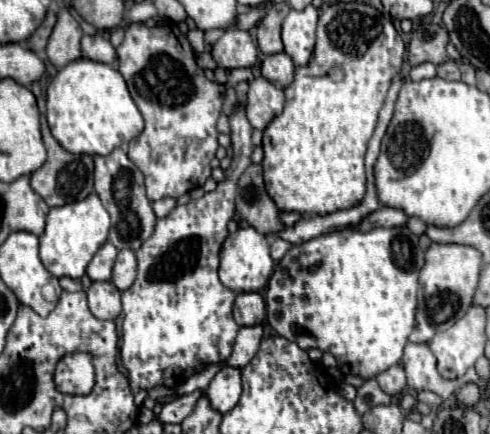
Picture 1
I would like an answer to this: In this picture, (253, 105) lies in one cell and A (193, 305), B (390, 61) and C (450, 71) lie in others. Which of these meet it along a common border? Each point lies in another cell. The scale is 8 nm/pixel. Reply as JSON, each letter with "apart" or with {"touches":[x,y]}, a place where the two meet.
{"A":{"touches":[246,117]},"B":{"touches":[280,113]},"C":"apart"}

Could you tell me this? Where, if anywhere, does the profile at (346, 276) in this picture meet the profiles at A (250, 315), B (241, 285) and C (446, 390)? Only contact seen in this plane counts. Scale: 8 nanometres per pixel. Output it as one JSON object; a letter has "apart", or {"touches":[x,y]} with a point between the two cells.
{"A":{"touches":[265,307]},"B":{"touches":[268,278]},"C":{"touches":[403,351]}}

